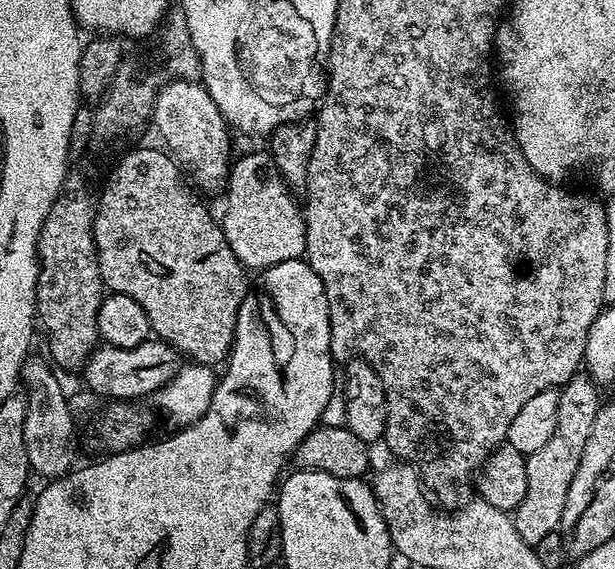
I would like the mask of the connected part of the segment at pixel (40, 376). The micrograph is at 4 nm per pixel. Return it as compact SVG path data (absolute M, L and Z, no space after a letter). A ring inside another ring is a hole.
M28 357L21 366L21 377L27 395L27 416L24 418L24 443L30 469L45 480L61 478L74 467L71 440L73 438L73 418L58 373L48 362Z

